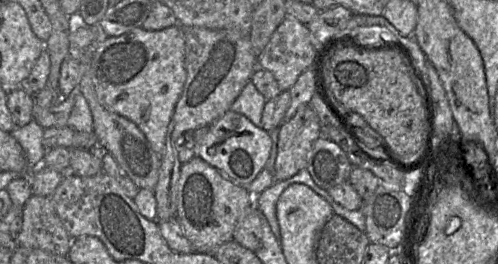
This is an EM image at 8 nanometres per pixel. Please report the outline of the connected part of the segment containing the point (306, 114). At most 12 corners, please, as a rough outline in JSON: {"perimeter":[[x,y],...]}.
{"perimeter":[[308,104],[279,125],[274,182],[306,168],[322,136]]}

